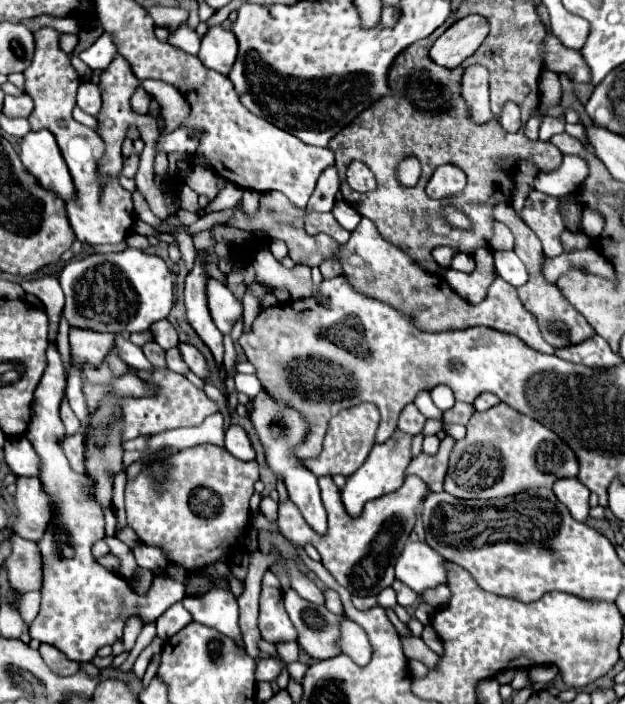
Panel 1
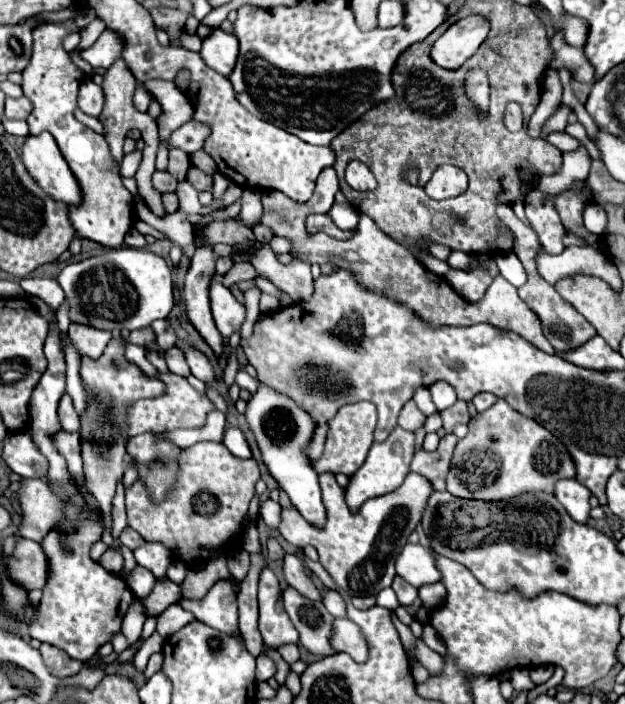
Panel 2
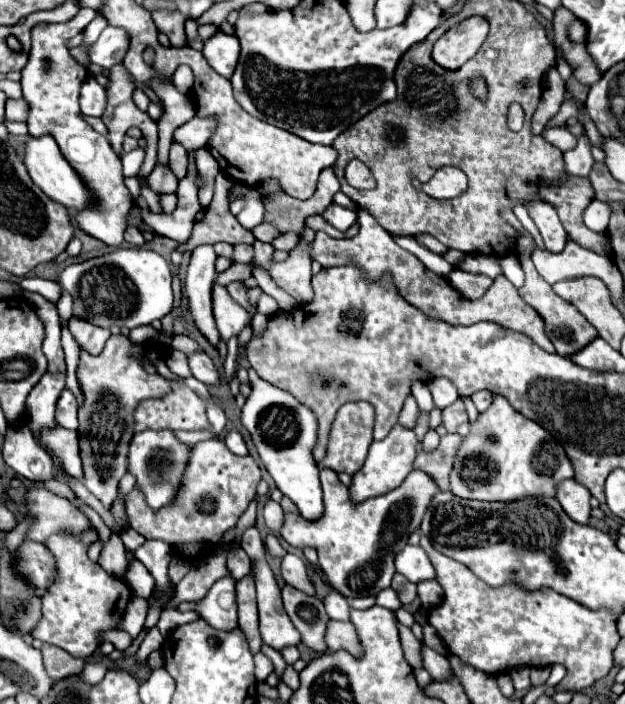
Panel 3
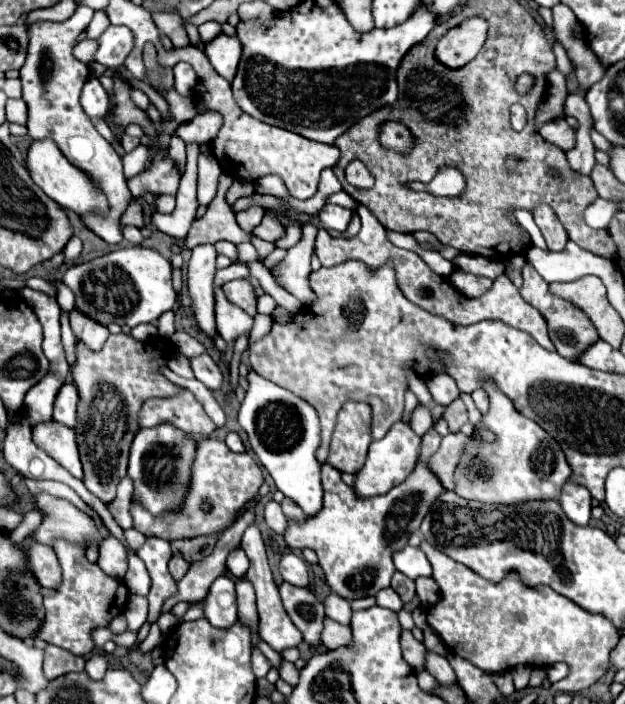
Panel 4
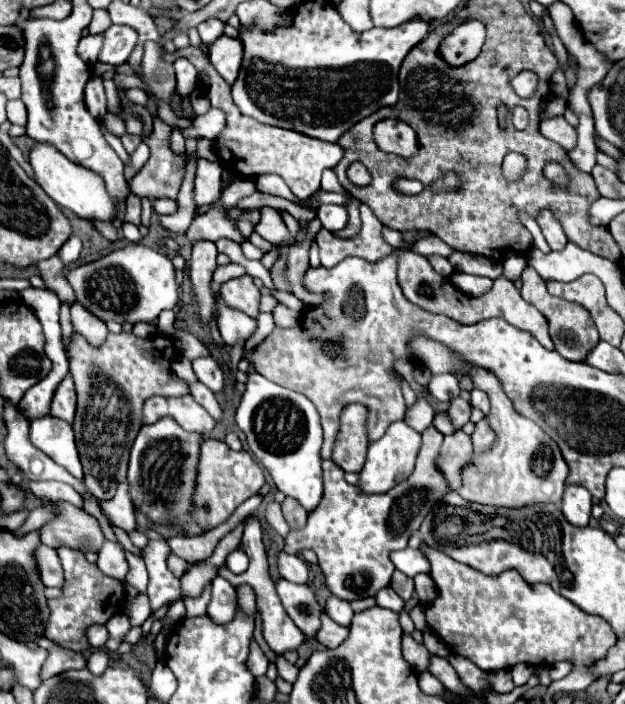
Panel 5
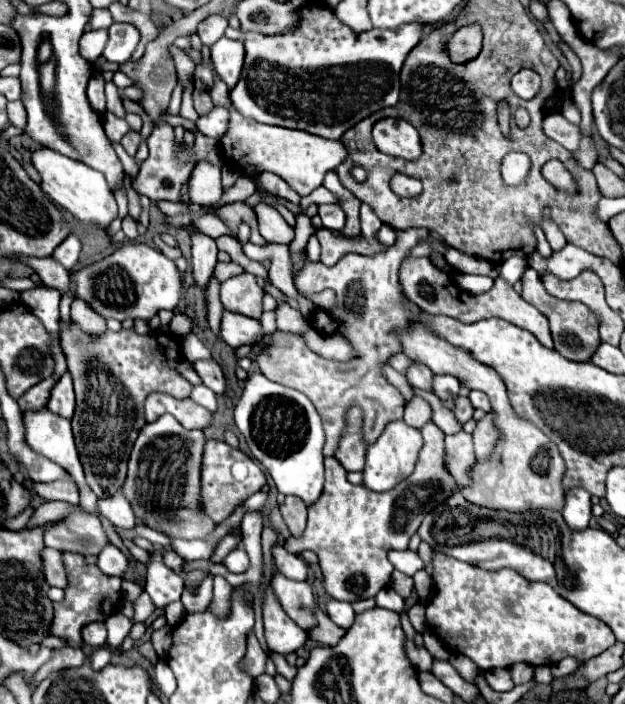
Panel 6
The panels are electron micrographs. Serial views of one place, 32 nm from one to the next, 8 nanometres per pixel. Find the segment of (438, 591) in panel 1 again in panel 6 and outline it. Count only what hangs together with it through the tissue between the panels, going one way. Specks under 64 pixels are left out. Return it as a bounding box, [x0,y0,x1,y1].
[414,570,434,602]

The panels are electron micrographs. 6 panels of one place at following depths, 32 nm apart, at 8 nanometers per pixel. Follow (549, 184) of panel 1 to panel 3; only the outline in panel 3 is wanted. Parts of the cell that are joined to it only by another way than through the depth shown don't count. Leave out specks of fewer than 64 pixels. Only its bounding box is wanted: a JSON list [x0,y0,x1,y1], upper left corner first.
[566,128,594,176]

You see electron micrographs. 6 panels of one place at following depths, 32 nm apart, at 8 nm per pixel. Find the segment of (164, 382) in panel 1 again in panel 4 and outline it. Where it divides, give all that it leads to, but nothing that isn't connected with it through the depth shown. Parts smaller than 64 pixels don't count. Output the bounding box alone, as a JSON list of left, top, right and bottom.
[140,390,216,434]

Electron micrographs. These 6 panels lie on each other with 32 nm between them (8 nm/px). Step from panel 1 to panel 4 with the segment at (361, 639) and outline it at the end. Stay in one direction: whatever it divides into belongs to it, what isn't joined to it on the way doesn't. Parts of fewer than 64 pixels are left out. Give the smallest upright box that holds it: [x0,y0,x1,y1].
[320,618,352,650]

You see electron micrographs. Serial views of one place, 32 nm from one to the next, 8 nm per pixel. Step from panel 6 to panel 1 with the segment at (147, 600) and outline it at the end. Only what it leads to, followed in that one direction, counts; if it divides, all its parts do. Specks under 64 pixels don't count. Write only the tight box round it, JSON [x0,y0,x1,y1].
[124,616,142,652]

